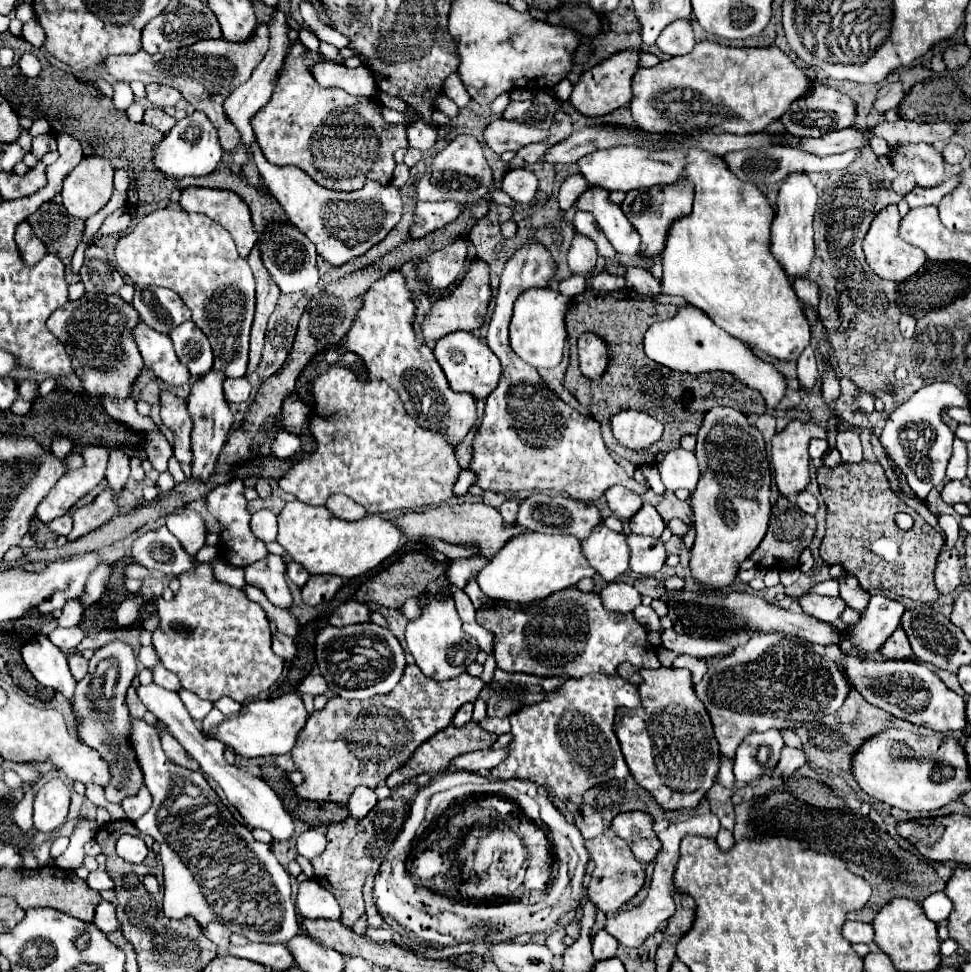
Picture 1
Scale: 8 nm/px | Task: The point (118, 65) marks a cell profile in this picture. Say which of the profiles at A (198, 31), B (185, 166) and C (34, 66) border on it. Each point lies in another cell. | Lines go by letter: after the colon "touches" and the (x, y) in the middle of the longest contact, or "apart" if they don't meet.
A: touches (179, 47)
B: touches (213, 127)
C: apart

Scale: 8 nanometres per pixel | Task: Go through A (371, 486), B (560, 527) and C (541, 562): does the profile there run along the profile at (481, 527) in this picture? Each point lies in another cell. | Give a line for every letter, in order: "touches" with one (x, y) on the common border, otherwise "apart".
A: touches (427, 506)
B: touches (520, 526)
C: touches (504, 545)

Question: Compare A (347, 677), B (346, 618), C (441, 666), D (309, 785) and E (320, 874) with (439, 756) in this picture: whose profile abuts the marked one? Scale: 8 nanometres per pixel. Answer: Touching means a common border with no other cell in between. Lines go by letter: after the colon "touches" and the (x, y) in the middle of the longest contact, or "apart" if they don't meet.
A: apart
B: apart
C: apart
D: touches (415, 750)
E: touches (401, 784)

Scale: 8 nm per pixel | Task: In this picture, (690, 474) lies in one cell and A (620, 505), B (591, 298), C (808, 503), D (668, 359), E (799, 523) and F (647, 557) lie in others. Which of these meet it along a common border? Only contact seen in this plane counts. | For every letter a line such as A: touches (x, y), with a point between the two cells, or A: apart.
A: apart
B: touches (665, 453)
C: apart
D: apart
E: apart
F: apart

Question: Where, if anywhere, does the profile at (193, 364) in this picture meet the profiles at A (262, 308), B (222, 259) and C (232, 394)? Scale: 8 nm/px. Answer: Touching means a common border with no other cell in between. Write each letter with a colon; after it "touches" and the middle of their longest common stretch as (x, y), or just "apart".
A: apart
B: touches (207, 339)
C: apart

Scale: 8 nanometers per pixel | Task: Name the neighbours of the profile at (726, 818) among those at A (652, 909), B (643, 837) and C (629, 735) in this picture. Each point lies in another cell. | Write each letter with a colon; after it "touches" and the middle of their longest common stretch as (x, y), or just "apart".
A: touches (717, 817)
B: apart
C: touches (709, 790)

